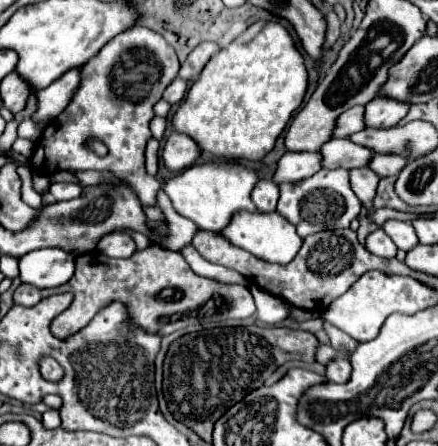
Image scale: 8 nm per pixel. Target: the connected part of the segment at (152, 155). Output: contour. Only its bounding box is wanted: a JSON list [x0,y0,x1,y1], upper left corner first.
[146,138,160,176]

